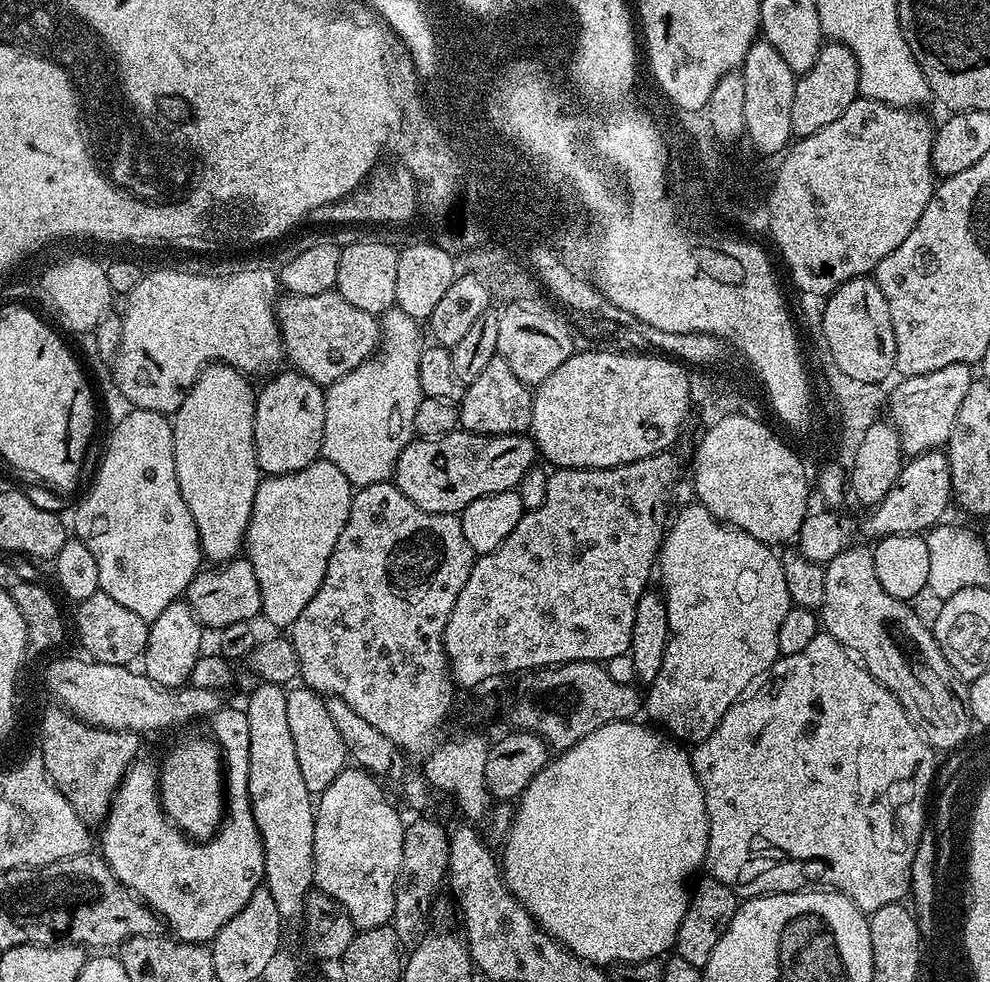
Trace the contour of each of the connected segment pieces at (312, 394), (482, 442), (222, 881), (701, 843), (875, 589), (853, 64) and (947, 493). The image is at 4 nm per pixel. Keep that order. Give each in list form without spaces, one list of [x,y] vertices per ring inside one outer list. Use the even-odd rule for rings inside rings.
[[[280,370],[267,381],[264,389],[256,392],[256,413],[254,414],[254,446],[256,461],[261,473],[281,476],[294,473],[321,459],[324,451],[324,427],[326,426],[325,389],[310,378],[295,370]]]
[[[457,430],[435,438],[414,438],[396,463],[396,489],[414,506],[434,514],[459,514],[474,498],[519,489],[522,478],[537,467],[538,449],[531,435],[483,436]]]
[[[221,706],[210,718],[210,735],[220,746],[220,755],[224,757],[226,767],[226,822],[209,840],[199,842],[187,837],[169,820],[160,807],[158,791],[158,768],[154,763],[137,759],[128,767],[116,797],[112,799],[112,808],[104,819],[100,832],[99,855],[110,866],[112,873],[127,886],[134,895],[140,897],[161,921],[175,939],[191,944],[208,944],[250,902],[250,894],[264,884],[264,846],[260,831],[252,817],[250,802],[250,725],[246,722],[243,707],[228,708]]]
[[[632,720],[610,722],[586,734],[586,738],[582,738],[574,746],[563,749],[557,755],[560,756],[557,760],[556,757],[549,759],[548,765],[533,778],[527,790],[518,797],[518,803],[515,805],[515,823],[507,831],[506,839],[502,844],[504,880],[508,883],[508,889],[518,898],[518,902],[522,902],[522,906],[530,913],[533,920],[545,932],[549,932],[559,944],[565,944],[575,956],[581,956],[582,959],[589,960],[591,964],[597,966],[654,960],[663,957],[675,945],[678,926],[686,914],[690,881],[697,875],[695,872],[699,868],[701,871],[708,854],[706,802],[702,794],[702,786],[694,774],[691,755],[675,739],[661,734],[655,727],[647,723],[644,723],[645,725],[636,723]]]
[[[853,543],[846,550],[838,553],[829,564],[824,565],[826,578],[826,598],[822,609],[822,628],[827,635],[847,648],[864,669],[876,679],[906,710],[906,714],[919,728],[924,739],[933,749],[948,748],[955,750],[969,738],[968,731],[974,728],[974,721],[968,711],[968,690],[965,681],[952,669],[950,662],[942,654],[938,642],[934,638],[931,627],[912,609],[911,603],[895,600],[886,590],[882,590],[882,582],[878,582],[878,574],[874,574],[874,554],[869,545]]]
[[[836,41],[825,43],[815,59],[814,66],[803,73],[796,82],[794,101],[790,108],[790,124],[793,135],[800,139],[816,133],[829,125],[846,110],[859,95],[860,71],[856,55],[844,44]]]
[[[933,450],[931,452],[923,452],[920,456],[911,457],[901,467],[896,484],[888,493],[886,498],[882,498],[880,504],[875,505],[871,509],[872,512],[864,520],[864,532],[871,538],[879,538],[882,536],[893,536],[894,534],[917,534],[927,533],[933,526],[939,525],[945,518],[944,511],[947,510],[948,504],[952,500],[952,483],[950,482],[950,466],[948,465],[947,455],[943,451]]]

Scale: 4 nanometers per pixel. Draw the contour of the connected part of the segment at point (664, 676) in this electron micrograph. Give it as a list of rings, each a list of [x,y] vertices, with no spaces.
[[[691,503],[677,514],[676,525],[667,529],[658,553],[658,580],[660,576],[670,630],[662,670],[646,688],[646,712],[648,708],[647,719],[669,737],[695,746],[716,729],[726,710],[772,669],[772,663],[780,656],[778,630],[782,618],[794,605],[790,590],[786,590],[781,557],[775,556],[769,545],[714,518],[703,504]]]

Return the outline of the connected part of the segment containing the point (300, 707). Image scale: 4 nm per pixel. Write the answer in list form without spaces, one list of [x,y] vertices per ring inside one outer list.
[[[303,686],[297,688],[297,692],[294,690],[288,692],[286,715],[289,720],[290,734],[294,734],[294,750],[298,753],[298,766],[302,769],[302,778],[305,779],[306,786],[313,794],[319,794],[326,790],[326,786],[330,786],[330,782],[334,782],[334,778],[338,778],[340,771],[349,763],[348,747],[342,742],[342,734],[338,726],[334,726],[334,718],[330,718],[327,703],[317,693]]]

